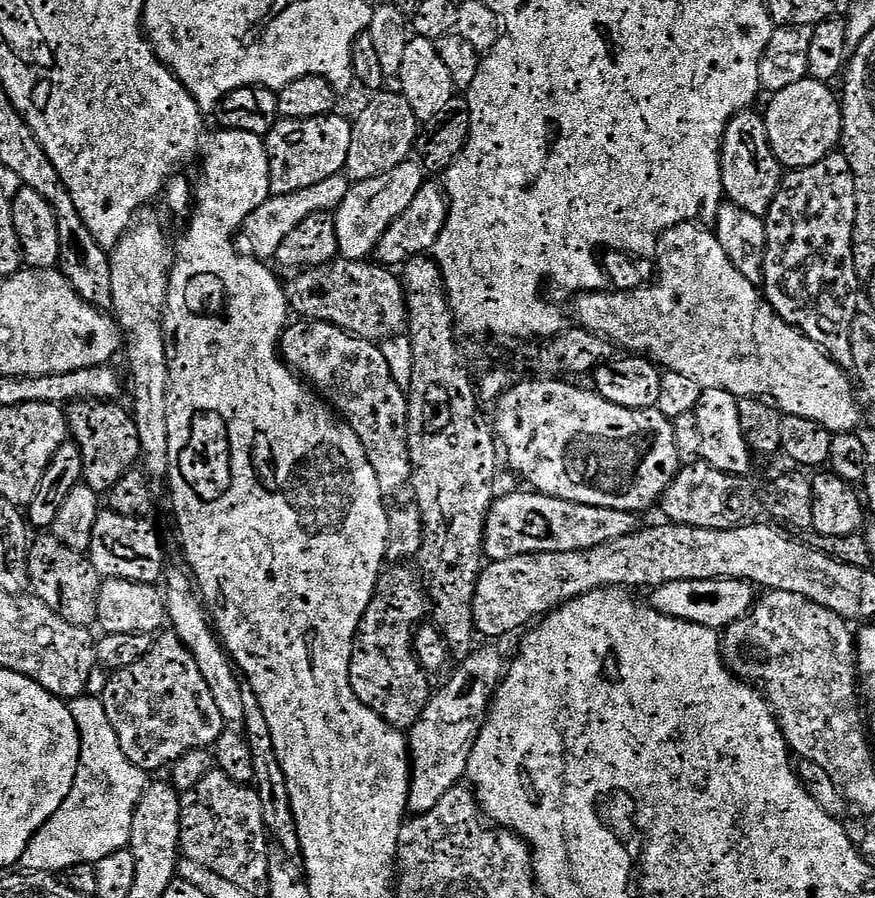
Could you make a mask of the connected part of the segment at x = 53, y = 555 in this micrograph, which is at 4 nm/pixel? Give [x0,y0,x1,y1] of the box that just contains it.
[30,534,102,626]

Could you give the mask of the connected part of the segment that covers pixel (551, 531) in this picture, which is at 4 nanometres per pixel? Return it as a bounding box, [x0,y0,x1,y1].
[482,490,634,558]

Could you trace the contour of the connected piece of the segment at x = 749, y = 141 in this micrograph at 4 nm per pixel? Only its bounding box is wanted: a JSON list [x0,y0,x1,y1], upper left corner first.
[720,110,786,217]

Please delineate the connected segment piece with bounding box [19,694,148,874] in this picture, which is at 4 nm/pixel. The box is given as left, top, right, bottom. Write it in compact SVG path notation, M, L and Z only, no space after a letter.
M92 694L80 696L77 700L67 701L69 710L74 714L76 729L80 735L80 765L72 793L60 807L59 812L36 833L28 844L19 867L28 874L64 874L67 868L75 864L95 865L96 861L106 858L115 852L123 852L129 847L132 838L132 819L136 813L140 799L145 793L144 786L147 773L134 766L126 754L122 754L122 746L118 742L118 734L114 734L114 726L110 726L110 718L106 718L103 699L92 697Z

